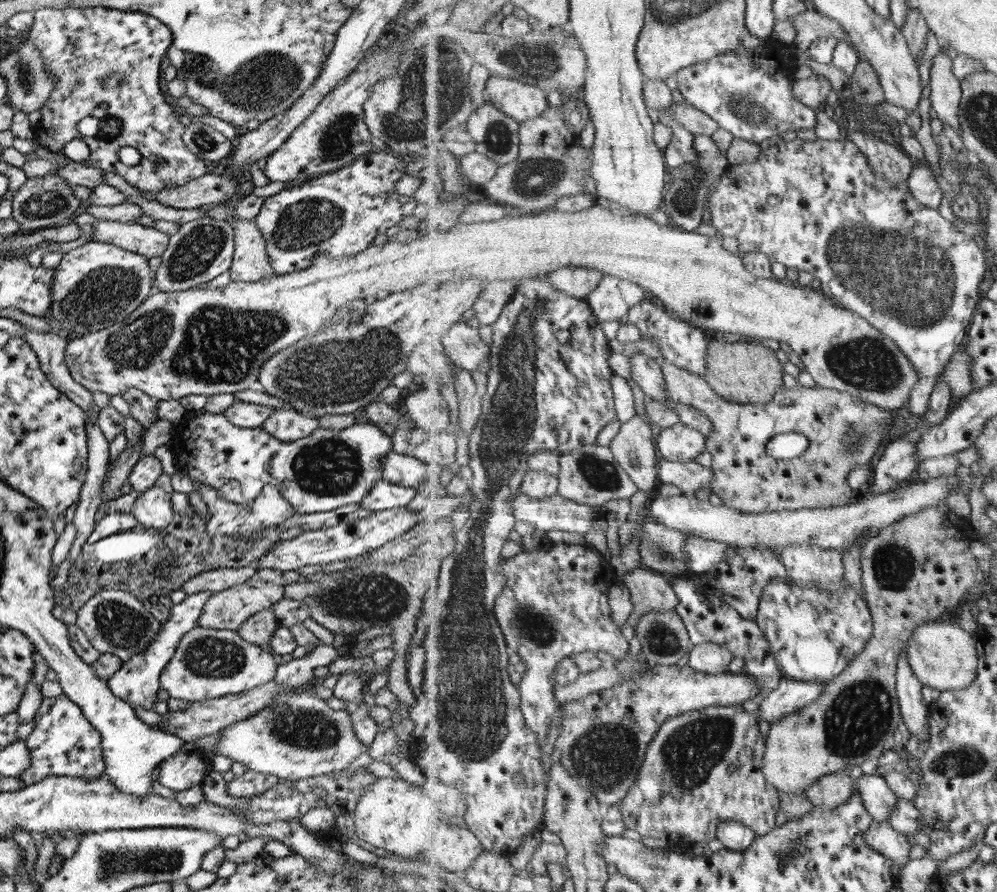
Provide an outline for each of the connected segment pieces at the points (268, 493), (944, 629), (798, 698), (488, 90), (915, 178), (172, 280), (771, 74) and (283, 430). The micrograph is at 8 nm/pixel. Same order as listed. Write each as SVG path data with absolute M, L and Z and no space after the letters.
M194 484L194 490L199 492L201 500L205 503L210 513L209 520L206 523L206 531L209 535L223 536L224 538L253 538L259 530L266 526L275 526L287 520L294 513L290 504L275 491L271 485L264 487L262 492L255 499L245 506L242 504L233 504L220 500L219 493L212 490L206 484Z
M941 616L917 627L908 643L908 661L923 685L947 693L967 690L978 679L981 644L953 617Z
M785 677L779 688L759 701L757 720L764 720L769 725L773 721L783 720L789 714L801 712L805 706L812 704L822 696L826 684L811 684Z
M489 76L484 92L490 102L519 122L537 118L549 109L547 92L519 80Z
M914 160L908 186L917 201L931 209L937 209L943 196L943 183L935 180L927 162Z
M197 218L180 224L177 232L169 237L167 248L161 254L153 287L157 287L157 291L175 293L204 287L213 278L229 270L235 246L234 234L229 232L229 223L213 218Z
M765 38L764 46L741 46L714 59L685 67L675 76L688 102L711 115L735 138L754 143L780 136L786 130L815 128L815 109L794 97L793 70L803 58L793 43Z
M293 409L273 411L260 426L267 434L284 443L309 436L318 428L317 419Z

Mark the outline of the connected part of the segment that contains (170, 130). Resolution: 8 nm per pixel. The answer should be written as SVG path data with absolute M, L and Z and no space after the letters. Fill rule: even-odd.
M103 6L65 10L39 8L32 11L32 15L34 17L28 37L35 48L40 50L48 75L54 78L54 85L47 100L38 108L38 123L43 133L34 140L39 145L49 152L60 153L66 142L73 138L79 139L89 150L85 161L87 165L121 176L138 191L159 192L164 188L177 188L207 172L204 160L183 144L184 126L179 123L176 112L165 102L159 91L159 67L171 42L171 32L162 22L146 13L122 12ZM85 116L99 120L114 118L120 124L120 130L112 137L107 134L83 136L77 131L77 122ZM123 146L131 146L139 152L141 159L138 165L126 167L117 159L117 150Z

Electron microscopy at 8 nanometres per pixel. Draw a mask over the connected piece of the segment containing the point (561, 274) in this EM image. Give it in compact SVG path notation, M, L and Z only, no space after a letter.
M564 267L545 276L547 282L570 299L587 300L591 292L599 287L605 274L591 268Z

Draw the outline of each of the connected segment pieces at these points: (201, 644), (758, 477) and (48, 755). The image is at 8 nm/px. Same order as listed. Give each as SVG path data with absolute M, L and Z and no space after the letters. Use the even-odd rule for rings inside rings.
M195 627L177 643L173 656L159 675L159 687L170 698L201 702L249 691L263 686L275 676L277 665L270 653L243 640L234 630Z
M665 363L662 366L662 369L665 373L667 390L668 390L668 399L674 403L683 403L686 405L691 405L704 412L708 418L711 419L713 428L712 433L709 433L706 437L706 451L710 454L712 458L712 471L714 472L714 479L712 480L711 492L717 495L723 504L728 507L735 508L741 512L747 514L759 514L763 511L793 511L799 509L825 509L835 506L845 506L850 504L852 500L858 497L858 494L850 492L847 489L847 476L849 472L857 466L857 464L869 464L871 458L875 456L875 453L881 451L884 446L881 445L883 439L885 439L887 428L889 424L894 420L891 417L891 411L885 411L884 408L881 408L879 405L871 404L870 402L864 401L859 397L853 397L848 392L841 392L840 390L833 390L830 388L822 387L817 385L815 387L806 387L797 384L795 387L786 388L781 387L777 394L774 396L774 399L767 404L737 404L735 402L730 402L725 400L722 396L718 395L718 392L715 392L714 388L711 388L711 385L703 378L703 376L695 374L694 372L689 372L687 369L679 368L679 365L673 363ZM797 432L799 434L804 434L810 440L809 448L800 456L794 459L783 460L776 459L775 456L771 456L768 453L768 444L771 442L771 439L774 436L783 433Z
M63 694L56 698L42 698L32 723L31 733L22 740L29 756L29 765L21 775L15 776L22 787L44 776L85 777L91 780L104 773L100 736L83 717L81 710Z

